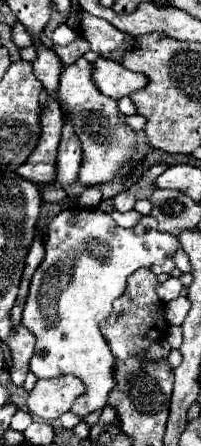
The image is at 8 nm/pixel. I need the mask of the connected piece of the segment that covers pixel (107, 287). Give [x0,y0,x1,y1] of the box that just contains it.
[23,208,179,420]

